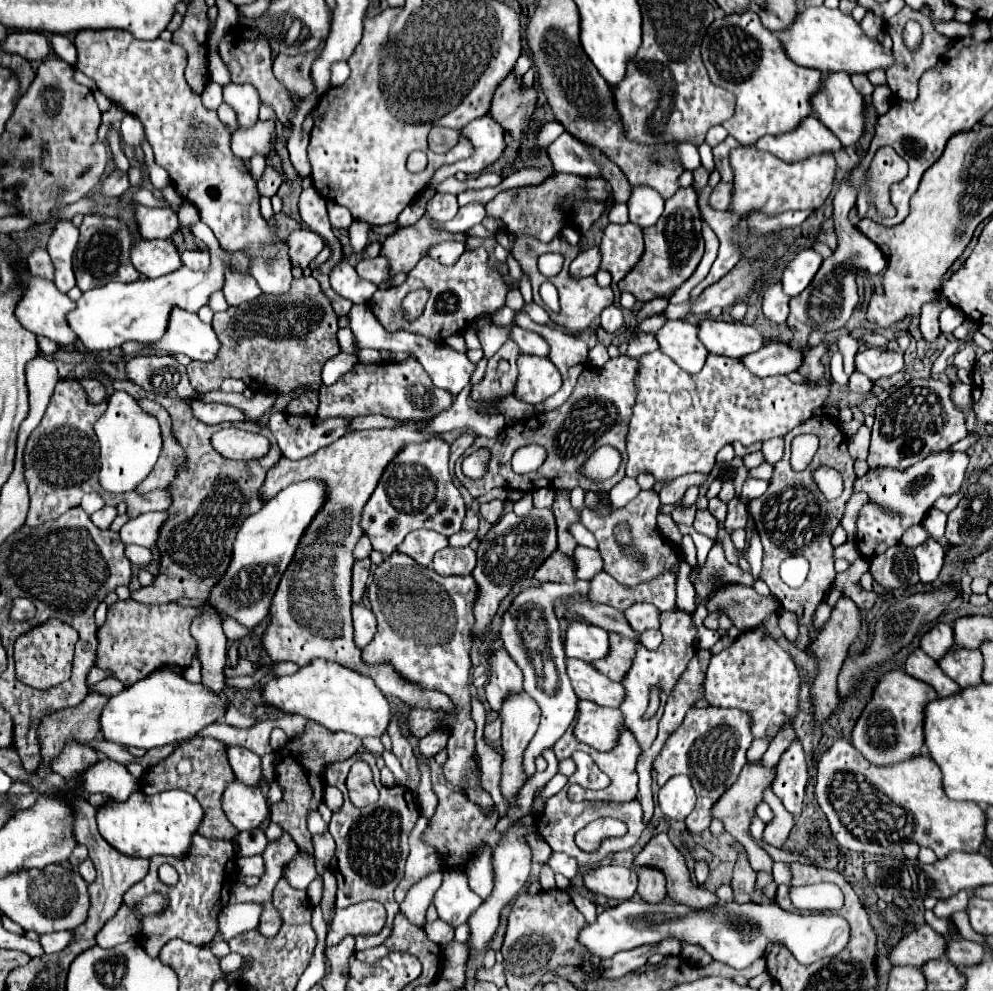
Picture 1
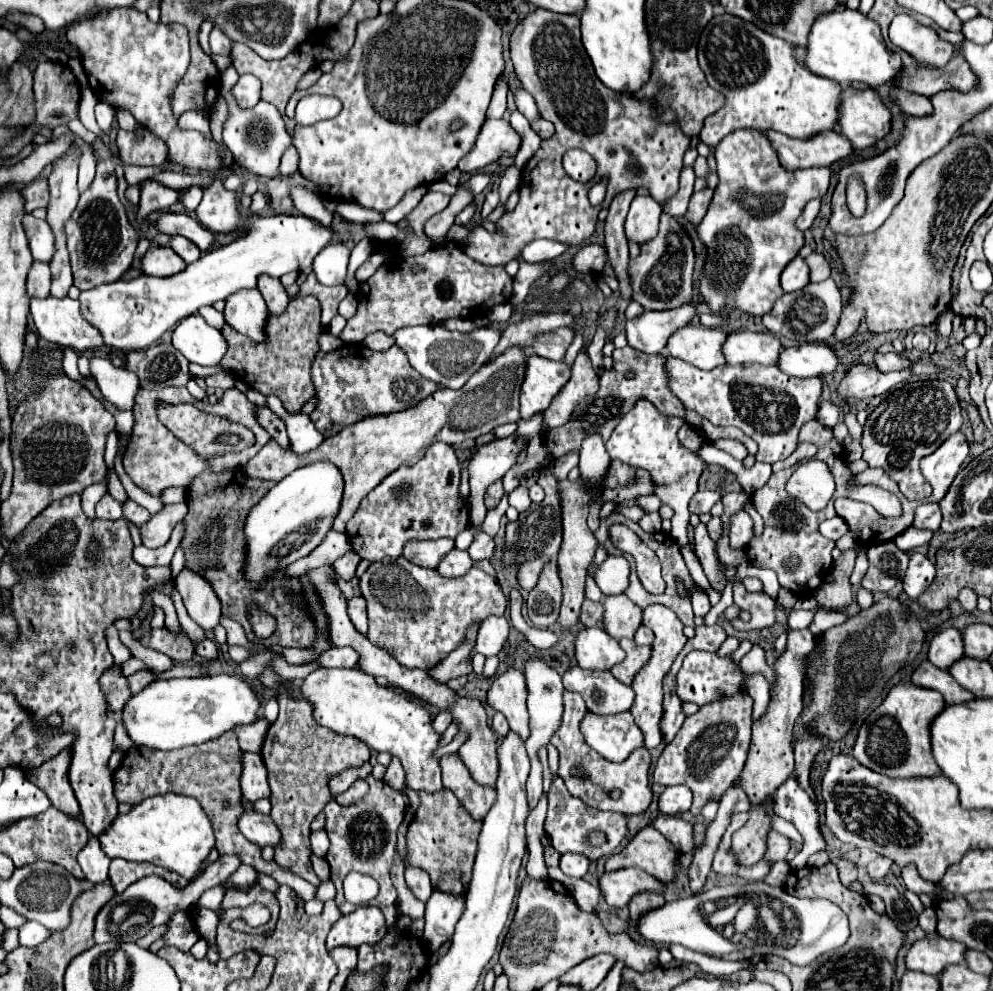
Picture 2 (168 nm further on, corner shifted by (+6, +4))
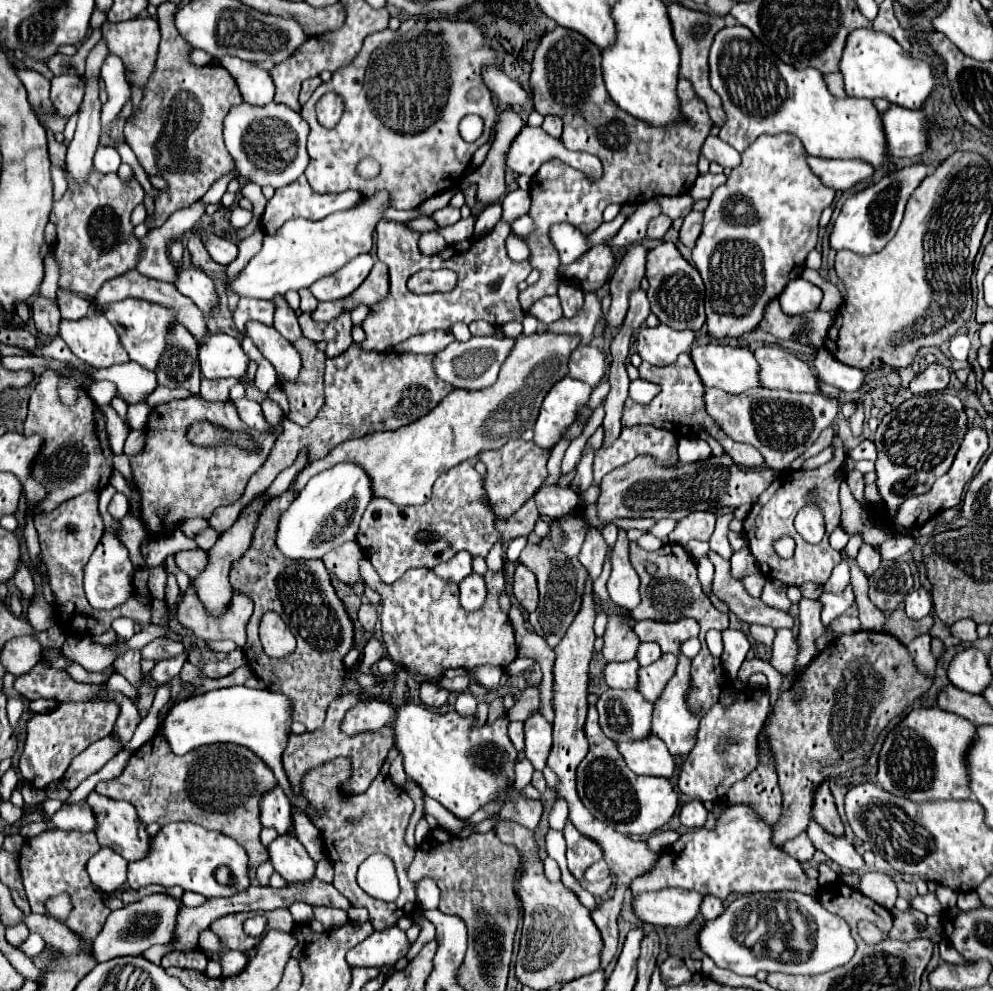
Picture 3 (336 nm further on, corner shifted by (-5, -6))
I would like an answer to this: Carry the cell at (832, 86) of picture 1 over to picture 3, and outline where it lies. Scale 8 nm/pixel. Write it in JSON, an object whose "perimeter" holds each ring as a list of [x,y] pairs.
{"perimeter":[[[892,104],[880,114],[886,134],[888,156],[914,158],[926,150],[926,116],[920,110],[904,110]]]}

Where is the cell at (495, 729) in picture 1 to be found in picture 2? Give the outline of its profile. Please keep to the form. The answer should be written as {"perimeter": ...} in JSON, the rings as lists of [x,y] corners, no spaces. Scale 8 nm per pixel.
{"perimeter":[[[497,712],[495,716],[493,716],[493,732],[497,734],[497,736],[501,736],[501,738],[505,738],[505,734],[509,732],[509,724],[507,724],[507,720],[505,720],[505,716],[501,714],[501,712]]]}

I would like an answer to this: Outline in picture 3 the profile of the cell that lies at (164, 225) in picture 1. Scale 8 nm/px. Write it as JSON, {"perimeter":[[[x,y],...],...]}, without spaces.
{"perimeter":[[[206,234],[202,238],[208,254],[214,258],[214,262],[228,266],[236,256],[238,256],[238,246],[226,238],[220,238],[216,234]]]}

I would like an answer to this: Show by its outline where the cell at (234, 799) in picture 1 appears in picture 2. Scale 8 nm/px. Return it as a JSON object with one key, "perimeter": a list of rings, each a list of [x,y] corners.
{"perimeter":[[[245,802],[245,812],[239,820],[239,828],[241,828],[243,836],[247,840],[251,840],[253,844],[257,844],[259,848],[281,846],[281,832],[275,826],[275,822],[269,816],[253,812],[251,804],[247,804],[247,802]]]}

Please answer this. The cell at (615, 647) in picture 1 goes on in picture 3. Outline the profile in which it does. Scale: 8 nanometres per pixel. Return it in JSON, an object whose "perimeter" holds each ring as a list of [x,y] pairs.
{"perimeter":[[[662,654],[654,664],[638,668],[638,676],[640,676],[640,682],[636,686],[638,692],[648,702],[654,702],[662,694],[666,682],[672,678],[674,668],[676,668],[676,656],[674,654]]]}

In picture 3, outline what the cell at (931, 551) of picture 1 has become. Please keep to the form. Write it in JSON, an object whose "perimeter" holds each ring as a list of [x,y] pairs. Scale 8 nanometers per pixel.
{"perimeter":[[[920,586],[916,592],[910,592],[904,600],[904,608],[906,608],[906,614],[908,618],[924,618],[926,614],[930,614],[932,610],[932,596],[930,596],[930,590],[926,590],[924,586]]]}

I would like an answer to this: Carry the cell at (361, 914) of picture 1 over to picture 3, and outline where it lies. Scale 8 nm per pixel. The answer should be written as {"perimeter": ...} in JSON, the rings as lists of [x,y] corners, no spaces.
{"perimeter":[[[398,926],[374,930],[364,942],[348,950],[346,960],[350,966],[394,966],[402,956],[408,954],[410,942]]]}

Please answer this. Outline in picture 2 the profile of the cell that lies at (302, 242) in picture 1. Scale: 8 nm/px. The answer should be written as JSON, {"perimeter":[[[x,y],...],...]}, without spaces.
{"perimeter":[[[301,214],[255,218],[243,236],[227,246],[209,250],[177,276],[157,278],[143,274],[133,280],[117,280],[81,292],[81,314],[101,330],[109,348],[123,352],[145,350],[155,344],[163,332],[175,328],[179,320],[195,314],[201,306],[227,300],[231,294],[245,288],[257,288],[257,278],[261,274],[281,278],[283,274],[309,268],[313,258],[331,244],[333,238],[333,228],[321,226]]]}

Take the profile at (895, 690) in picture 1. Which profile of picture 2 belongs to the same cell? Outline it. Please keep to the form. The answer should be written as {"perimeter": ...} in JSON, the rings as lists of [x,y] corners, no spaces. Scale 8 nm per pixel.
{"perimeter":[[[913,684],[895,686],[883,704],[875,708],[873,714],[863,722],[853,748],[853,758],[865,768],[889,778],[939,776],[941,768],[931,752],[931,722],[941,714],[943,708],[945,700],[939,692]]]}

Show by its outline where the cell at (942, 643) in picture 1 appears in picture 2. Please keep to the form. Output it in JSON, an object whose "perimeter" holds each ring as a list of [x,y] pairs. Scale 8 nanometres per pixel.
{"perimeter":[[[947,628],[939,632],[929,646],[929,662],[941,670],[949,670],[957,660],[965,656],[963,636],[957,628]]]}

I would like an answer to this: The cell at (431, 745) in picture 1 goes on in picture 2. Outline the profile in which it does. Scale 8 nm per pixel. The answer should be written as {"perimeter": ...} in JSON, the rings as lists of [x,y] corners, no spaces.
{"perimeter":[[[439,712],[435,716],[435,720],[433,720],[433,728],[437,728],[437,732],[443,734],[447,730],[447,726],[451,724],[451,720],[453,720],[453,714],[451,712]]]}

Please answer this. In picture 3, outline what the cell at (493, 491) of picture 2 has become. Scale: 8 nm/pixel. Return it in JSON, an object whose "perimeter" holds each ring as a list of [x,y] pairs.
{"perimeter":[[[508,440],[504,448],[500,450],[484,450],[480,452],[480,460],[486,464],[486,480],[484,488],[490,498],[492,510],[500,518],[512,516],[544,482],[546,478],[546,462],[548,462],[548,452],[538,448],[534,442],[524,442],[524,440]]]}

